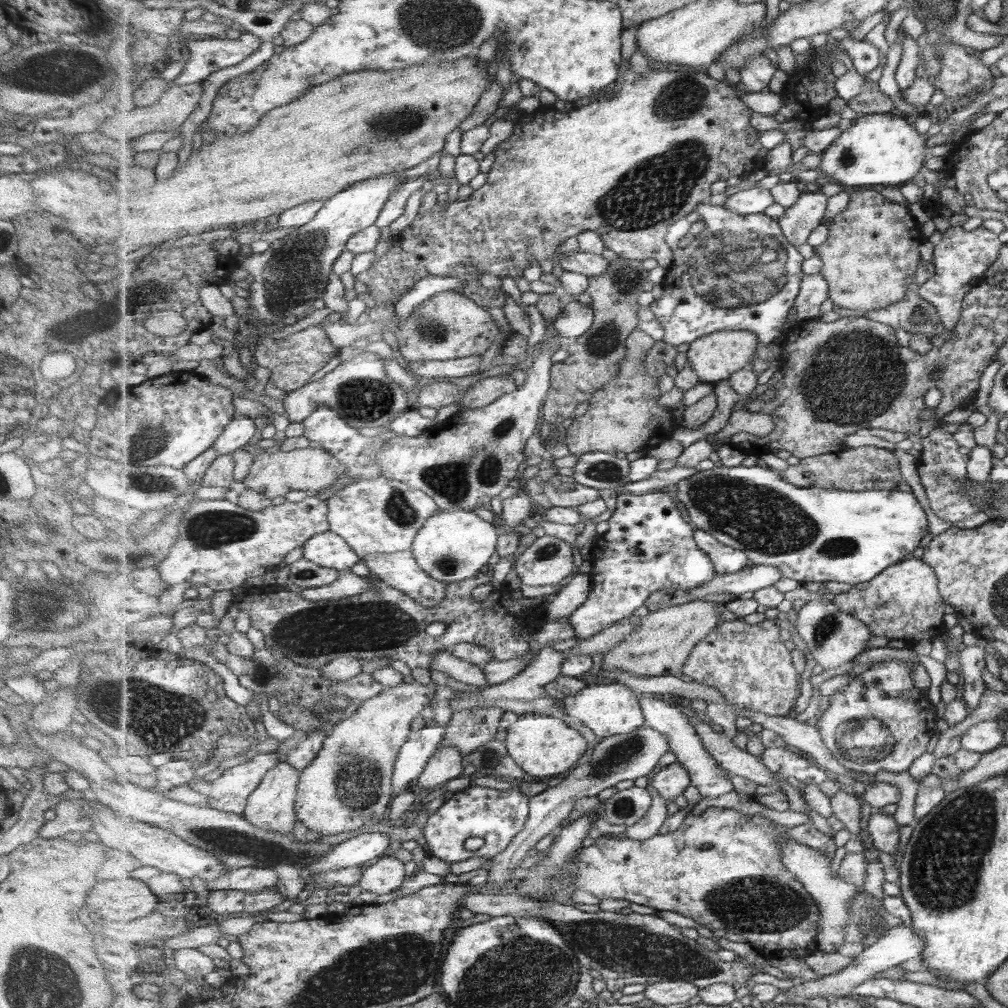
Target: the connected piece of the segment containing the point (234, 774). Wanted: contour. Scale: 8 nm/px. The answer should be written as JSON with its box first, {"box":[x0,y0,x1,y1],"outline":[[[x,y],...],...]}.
{"box":[191,748,286,814],"outline":[[[283,748],[277,753],[255,755],[240,765],[225,769],[222,775],[213,781],[203,779],[193,781],[191,788],[207,795],[210,798],[210,806],[215,810],[222,810],[228,813],[243,814],[248,805],[249,797],[255,789],[264,781],[265,775],[275,766],[279,766],[284,760],[286,751]]]}

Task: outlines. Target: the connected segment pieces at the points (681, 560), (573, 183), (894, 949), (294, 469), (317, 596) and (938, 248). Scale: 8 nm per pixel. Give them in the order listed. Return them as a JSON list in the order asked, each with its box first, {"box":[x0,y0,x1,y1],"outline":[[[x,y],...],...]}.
[{"box":[569,490,719,640],"outline":[[[673,490],[642,495],[620,493],[617,496],[616,508],[608,522],[609,528],[606,532],[592,543],[590,562],[593,568],[593,592],[587,603],[569,617],[577,639],[591,640],[597,634],[615,626],[617,622],[633,618],[637,608],[644,606],[654,593],[668,589],[696,589],[707,586],[709,582],[713,582],[713,578],[719,576],[713,560],[697,544],[697,528],[691,523],[681,504],[676,502]]]},{"box":[355,63,771,308],"outline":[[[623,63],[620,67],[620,79],[613,87],[613,94],[609,99],[597,98],[587,106],[573,109],[570,112],[533,112],[531,122],[516,122],[514,132],[509,138],[496,146],[495,164],[488,172],[487,182],[479,188],[473,190],[472,194],[460,202],[451,198],[444,204],[437,202],[437,194],[434,191],[425,193],[421,199],[421,204],[416,219],[399,235],[394,247],[377,258],[369,269],[358,273],[355,276],[356,282],[364,283],[368,292],[372,295],[377,304],[395,304],[398,300],[397,294],[407,294],[419,280],[425,276],[449,276],[449,278],[459,278],[465,280],[465,284],[454,288],[459,294],[473,299],[473,302],[479,303],[485,308],[499,307],[503,308],[507,302],[507,293],[503,289],[494,289],[486,287],[481,281],[482,274],[494,274],[499,278],[510,277],[515,282],[523,278],[523,272],[528,266],[541,262],[541,260],[550,260],[557,255],[557,248],[567,240],[567,238],[577,237],[586,231],[597,232],[605,241],[606,248],[611,249],[617,255],[631,260],[642,260],[644,258],[654,258],[658,264],[667,270],[673,266],[676,258],[675,250],[667,242],[669,230],[673,224],[681,221],[689,214],[695,213],[696,208],[711,198],[711,186],[717,180],[733,182],[746,177],[756,170],[763,169],[767,156],[771,151],[761,146],[759,136],[761,132],[751,126],[751,108],[743,103],[741,92],[747,92],[740,83],[731,84],[728,80],[713,79],[706,72],[671,72],[669,70],[647,70],[642,76],[634,74],[629,67],[629,63]]]},{"box":[788,924,924,998],"outline":[[[902,924],[888,930],[875,944],[868,946],[861,954],[858,954],[851,965],[843,969],[841,973],[805,982],[797,982],[788,990],[788,994],[800,995],[803,998],[815,998],[816,996],[847,996],[852,990],[865,981],[874,978],[894,966],[899,966],[915,956],[922,956],[924,938],[921,938],[911,924]]]},{"box":[243,448,346,498],"outline":[[[305,448],[285,452],[278,449],[253,451],[254,461],[249,473],[243,480],[249,489],[266,494],[267,498],[285,496],[291,490],[304,490],[307,494],[316,494],[326,490],[345,476],[346,466],[323,448]]]},{"box":[299,572,375,601],"outline":[[[344,572],[331,585],[317,588],[303,587],[299,593],[301,593],[301,597],[311,601],[331,601],[367,594],[371,588],[375,588],[375,585],[373,585],[373,580],[370,580],[370,578]]]},{"box":[918,226,1004,331],"outline":[[[962,226],[949,228],[943,233],[941,241],[934,244],[932,264],[935,274],[918,288],[918,293],[937,307],[942,324],[952,331],[960,321],[964,298],[968,292],[981,284],[985,273],[992,268],[992,264],[1000,257],[1004,243],[999,240],[1001,236],[979,227],[978,229],[965,232]]]}]

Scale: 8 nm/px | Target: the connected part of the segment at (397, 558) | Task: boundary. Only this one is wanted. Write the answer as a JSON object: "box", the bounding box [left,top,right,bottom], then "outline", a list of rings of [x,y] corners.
{"box":[364,550,447,607],"outline":[[[412,550],[394,554],[373,554],[364,563],[372,578],[401,590],[425,607],[441,604],[447,595],[447,583],[431,578],[417,563]]]}

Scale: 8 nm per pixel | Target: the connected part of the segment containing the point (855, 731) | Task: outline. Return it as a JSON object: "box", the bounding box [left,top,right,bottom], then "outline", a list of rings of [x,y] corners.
{"box":[815,659,941,774],"outline":[[[905,659],[877,663],[830,696],[830,707],[815,726],[833,754],[851,770],[865,774],[905,772],[927,752],[941,718],[926,691],[915,686],[911,668],[913,662]]]}

